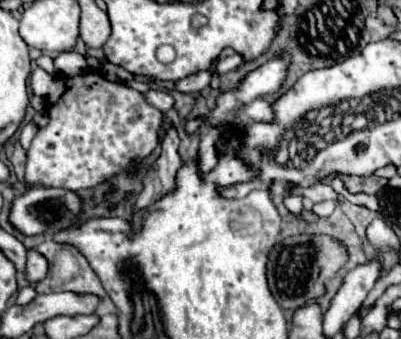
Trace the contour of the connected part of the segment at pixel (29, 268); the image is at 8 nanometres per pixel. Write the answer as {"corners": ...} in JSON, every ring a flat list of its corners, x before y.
{"corners":[[27,251,27,263,25,263,25,279,31,283,37,283,39,279,43,279,43,275,47,275,47,259,43,259,43,255,39,255,37,251]]}

